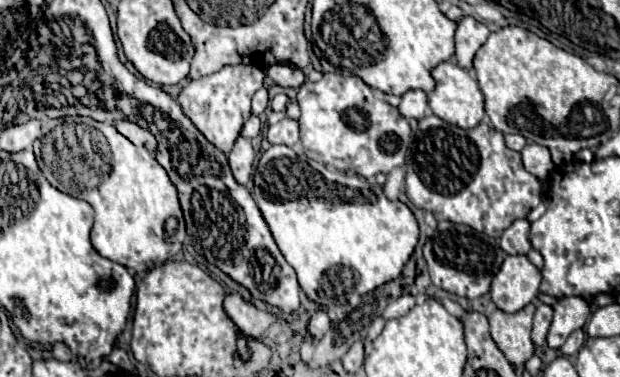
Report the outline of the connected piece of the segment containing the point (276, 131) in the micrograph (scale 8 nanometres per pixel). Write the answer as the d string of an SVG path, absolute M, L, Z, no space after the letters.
M285 118L285 120L277 122L275 126L269 126L267 140L271 144L285 144L285 146L297 144L299 142L299 122Z

